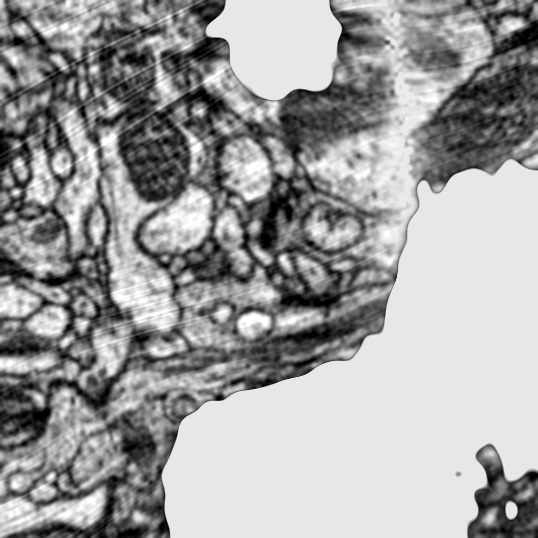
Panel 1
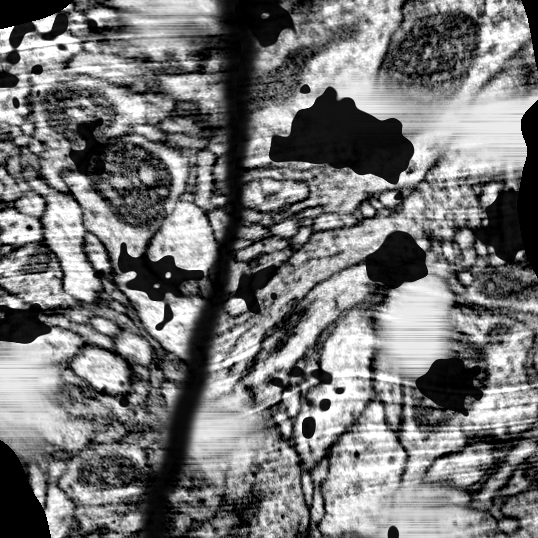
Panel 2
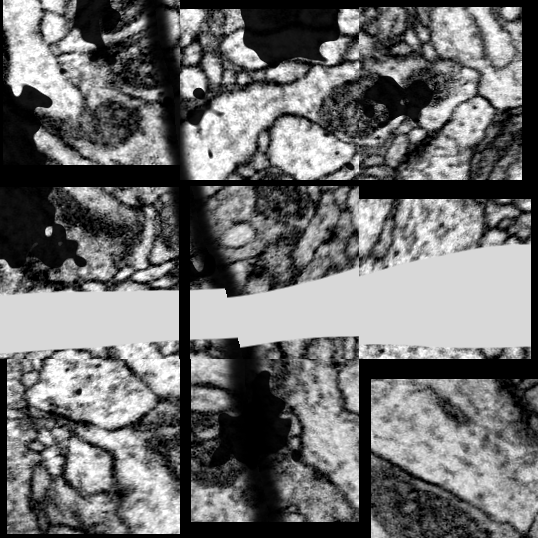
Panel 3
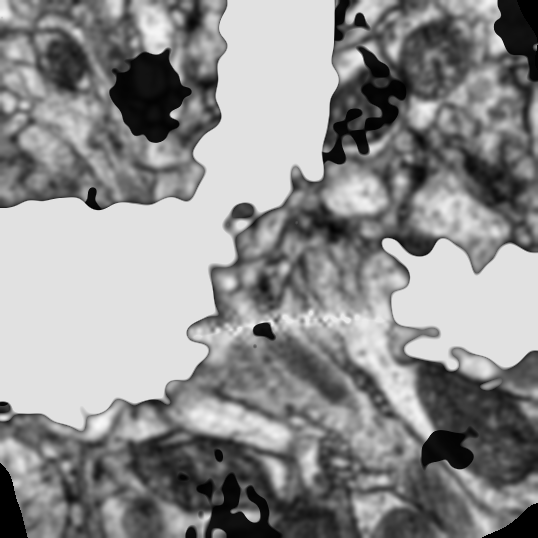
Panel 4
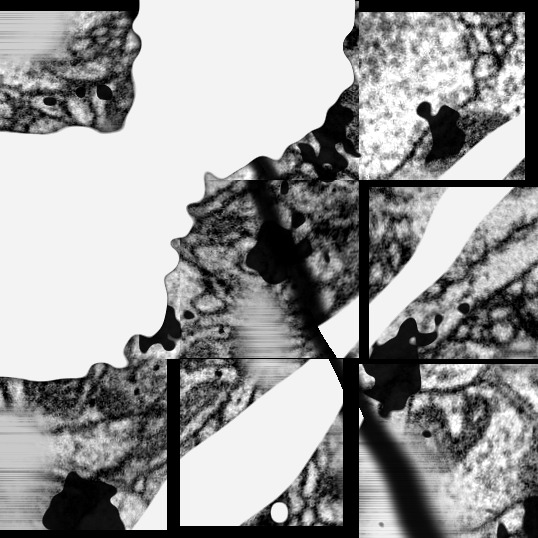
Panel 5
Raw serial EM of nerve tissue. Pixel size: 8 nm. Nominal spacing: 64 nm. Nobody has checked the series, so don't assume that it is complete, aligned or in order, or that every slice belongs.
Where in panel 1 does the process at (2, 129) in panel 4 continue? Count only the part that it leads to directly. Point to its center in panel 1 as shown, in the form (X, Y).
(65, 482)

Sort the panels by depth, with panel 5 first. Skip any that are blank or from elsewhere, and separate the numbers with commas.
5, 3, 2, 1, 4

